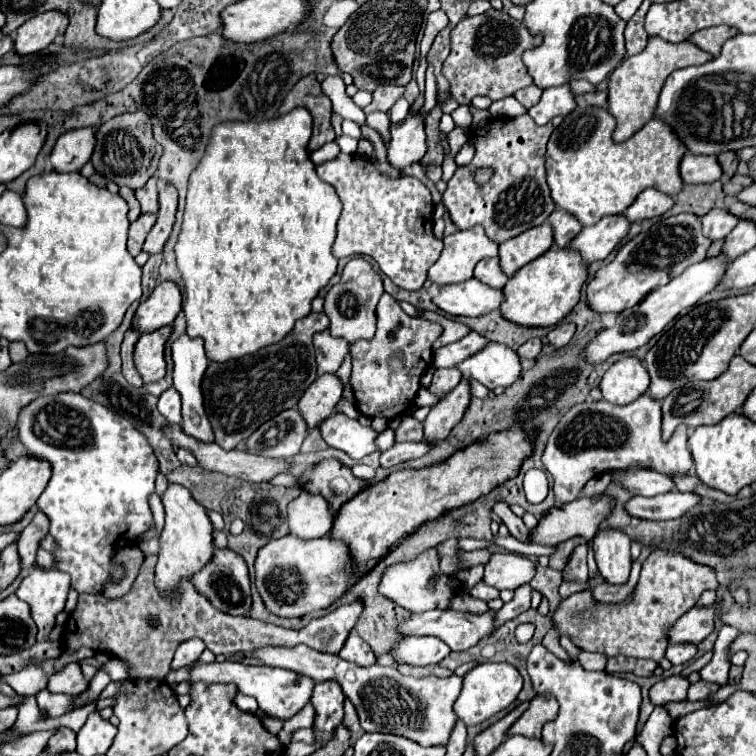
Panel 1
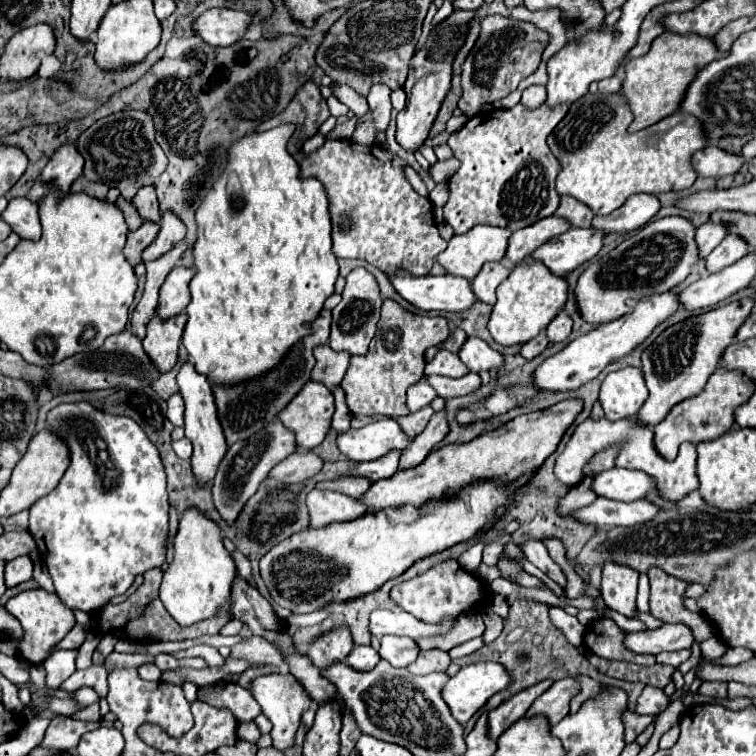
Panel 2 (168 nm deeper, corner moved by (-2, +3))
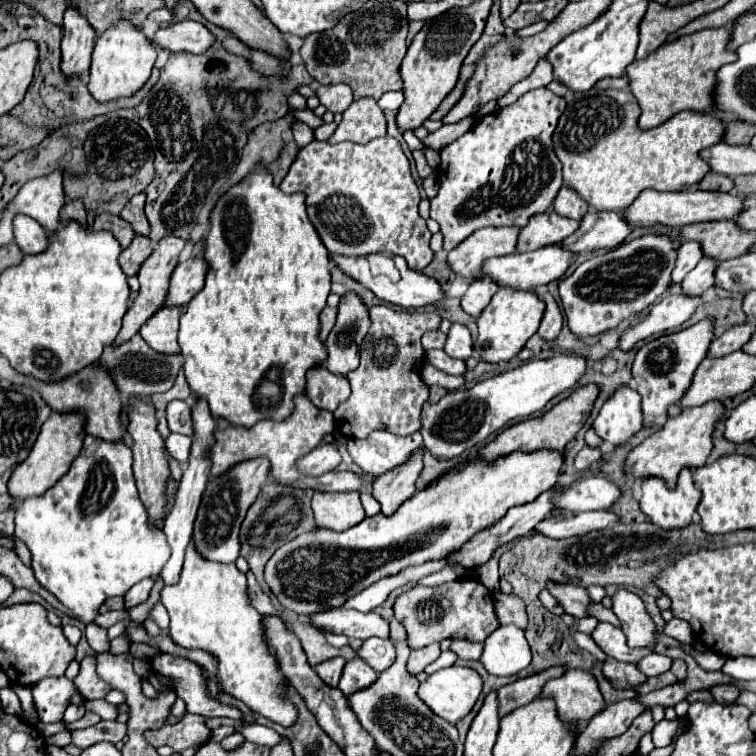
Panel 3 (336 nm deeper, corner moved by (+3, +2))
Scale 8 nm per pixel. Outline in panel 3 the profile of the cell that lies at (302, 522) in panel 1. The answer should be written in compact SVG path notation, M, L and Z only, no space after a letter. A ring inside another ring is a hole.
M314 492L312 510L318 528L328 528L336 532L356 526L366 516L360 504L360 492Z

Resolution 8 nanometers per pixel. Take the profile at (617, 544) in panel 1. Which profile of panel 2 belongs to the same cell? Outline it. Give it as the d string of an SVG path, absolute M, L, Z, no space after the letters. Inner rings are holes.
M603 565L601 595L605 605L613 611L619 611L625 617L633 617L635 597L637 597L637 579L639 573L627 565Z

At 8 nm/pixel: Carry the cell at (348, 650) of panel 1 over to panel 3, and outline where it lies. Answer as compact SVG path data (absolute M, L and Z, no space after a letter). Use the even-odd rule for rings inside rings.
M354 658L350 662L346 662L342 678L340 678L340 692L344 694L344 698L348 698L348 694L354 694L356 690L364 690L368 686L372 686L372 682L376 682L378 674L360 658Z

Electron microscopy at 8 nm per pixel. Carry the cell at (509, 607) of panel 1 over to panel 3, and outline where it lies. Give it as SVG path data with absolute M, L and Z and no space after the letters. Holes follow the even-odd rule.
M446 650L446 652L442 652L442 654L438 656L438 660L434 660L432 664L428 664L428 666L424 668L424 672L426 672L426 674L432 674L432 672L436 672L436 670L440 670L440 668L446 668L446 666L454 664L454 662L456 662L454 652Z

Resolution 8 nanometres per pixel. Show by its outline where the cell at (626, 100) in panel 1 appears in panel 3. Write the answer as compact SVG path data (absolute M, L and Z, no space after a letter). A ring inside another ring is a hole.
M706 28L688 36L682 36L670 44L660 46L644 60L634 60L626 74L630 78L632 94L636 96L642 114L640 128L656 128L674 114L682 110L696 112L714 112L714 88L716 88L716 70L720 66L736 60L734 52L726 50L726 44L732 38L732 28Z

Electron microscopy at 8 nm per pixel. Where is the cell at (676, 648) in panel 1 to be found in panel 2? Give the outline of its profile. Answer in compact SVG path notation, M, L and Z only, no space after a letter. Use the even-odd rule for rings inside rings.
M681 649L681 651L673 651L673 653L659 653L657 663L667 663L673 667L679 667L689 657L691 657L691 649Z

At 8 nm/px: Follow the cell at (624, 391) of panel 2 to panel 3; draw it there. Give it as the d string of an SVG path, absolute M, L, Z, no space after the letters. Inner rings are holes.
M620 388L600 410L592 424L594 432L612 446L626 444L642 428L640 394L632 388Z

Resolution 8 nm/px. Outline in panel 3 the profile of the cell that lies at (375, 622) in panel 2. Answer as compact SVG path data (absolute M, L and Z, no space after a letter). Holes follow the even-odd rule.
M336 608L320 614L310 614L310 622L318 630L344 634L348 638L358 638L358 640L368 640L372 636L378 636L378 638L390 636L388 622L376 612L362 614L358 610Z

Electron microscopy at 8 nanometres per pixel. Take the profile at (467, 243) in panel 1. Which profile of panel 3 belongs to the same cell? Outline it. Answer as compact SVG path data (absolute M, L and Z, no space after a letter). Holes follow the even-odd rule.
M490 226L480 228L468 236L460 246L448 252L448 264L458 276L474 278L480 266L490 256L506 256L516 252L520 228L516 226Z

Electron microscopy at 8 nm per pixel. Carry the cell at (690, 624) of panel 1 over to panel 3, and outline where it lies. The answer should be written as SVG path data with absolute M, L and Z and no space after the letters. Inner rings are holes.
M598 622L598 626L592 630L590 638L596 642L596 646L610 658L620 660L620 662L638 662L640 658L644 658L646 654L650 654L652 650L646 648L630 648L626 644L626 636L620 628L606 624L606 622Z

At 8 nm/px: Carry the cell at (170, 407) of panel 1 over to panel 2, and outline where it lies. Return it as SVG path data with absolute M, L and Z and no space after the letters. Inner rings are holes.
M179 393L171 395L167 399L167 419L175 425L175 427L181 427L183 425L183 399Z

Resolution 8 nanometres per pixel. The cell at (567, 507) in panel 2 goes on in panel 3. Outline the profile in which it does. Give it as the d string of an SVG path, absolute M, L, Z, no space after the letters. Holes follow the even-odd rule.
M512 544L504 546L502 550L498 550L486 564L482 564L478 570L476 570L476 578L490 590L490 592L498 592L500 588L500 576L498 576L498 558L502 552L506 552Z

